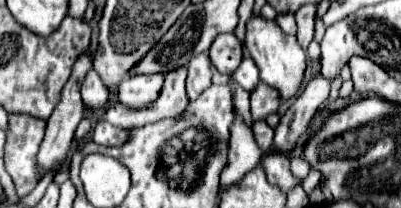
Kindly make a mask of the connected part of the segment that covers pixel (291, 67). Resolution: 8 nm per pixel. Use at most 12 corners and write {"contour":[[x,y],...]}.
{"contour":[[251,16],[249,50],[261,80],[297,94],[305,50],[275,20]]}

